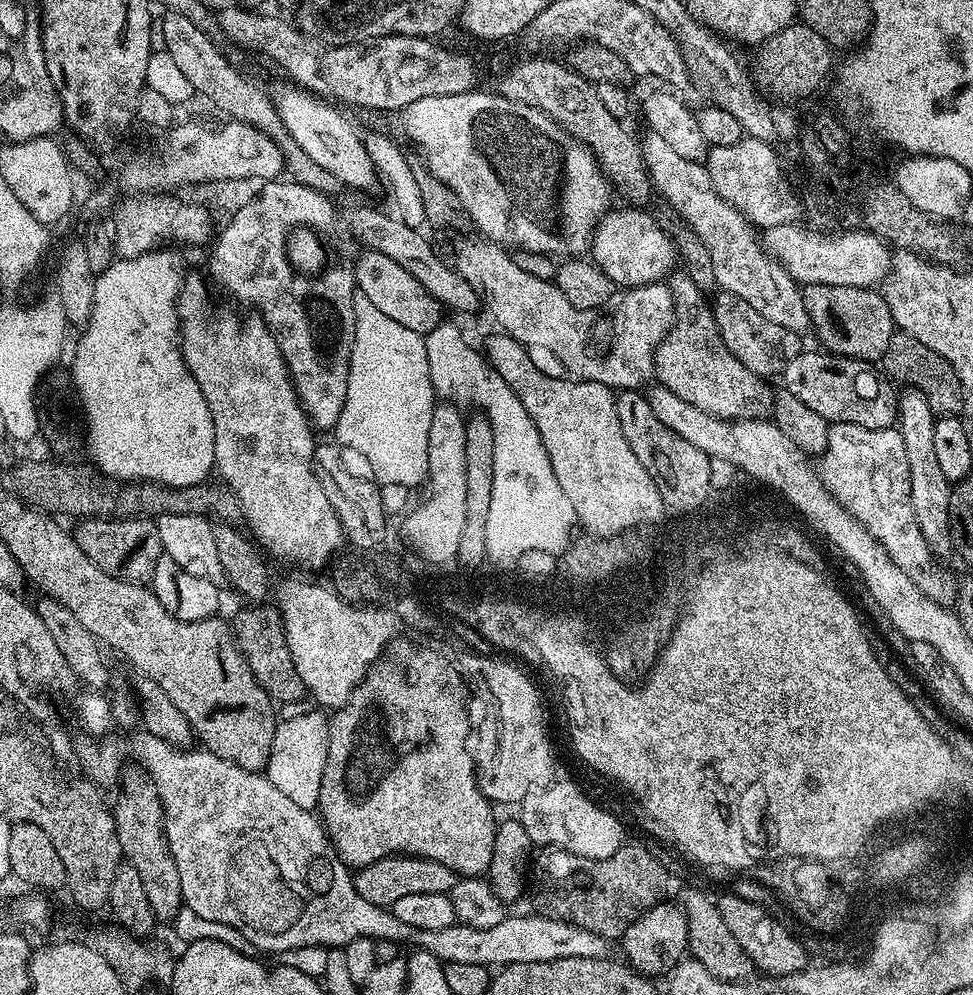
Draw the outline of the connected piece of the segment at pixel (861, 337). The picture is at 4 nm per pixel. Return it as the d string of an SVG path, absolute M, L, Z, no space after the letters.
M806 284L802 288L808 323L820 335L820 340L827 351L838 356L849 356L855 360L869 362L883 361L886 346L897 331L892 320L890 306L886 306L883 295L871 288L854 286L822 286Z

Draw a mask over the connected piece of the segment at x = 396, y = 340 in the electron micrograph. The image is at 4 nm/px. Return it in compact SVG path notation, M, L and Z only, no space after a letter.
M358 294L354 298L356 329L350 358L350 378L346 382L346 402L334 429L335 443L341 449L357 452L372 467L371 475L381 485L397 484L400 488L423 485L427 474L427 439L430 418L438 405L436 391L430 382L430 370L426 362L424 336L408 330L399 322L382 314L369 298Z

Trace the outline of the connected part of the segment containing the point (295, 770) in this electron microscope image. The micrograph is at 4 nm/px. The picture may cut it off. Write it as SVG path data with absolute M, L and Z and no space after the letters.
M319 711L316 712L308 712L305 716L292 716L289 720L281 719L277 723L266 769L270 783L282 794L286 794L290 802L309 810L319 805L322 770L326 766L328 753L328 720L320 717Z

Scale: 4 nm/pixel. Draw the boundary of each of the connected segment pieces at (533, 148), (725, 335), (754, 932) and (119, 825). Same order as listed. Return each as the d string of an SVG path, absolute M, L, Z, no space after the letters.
M480 91L446 94L434 98L418 98L418 102L411 102L395 113L396 128L416 147L417 154L421 156L417 157L422 161L424 167L431 170L442 182L446 182L446 186L450 186L450 190L454 190L454 194L458 194L461 209L466 213L466 216L469 216L476 223L475 231L479 235L493 240L495 244L509 250L525 248L526 251L532 252L531 254L536 256L551 256L553 258L583 257L589 251L592 234L595 232L597 224L604 219L604 215L613 207L614 188L613 185L608 183L608 178L600 168L600 163L586 145L575 140L570 134L566 134L566 130L559 128L546 114L542 114L536 108L514 102L510 98L502 98L496 95L495 91Z
M717 291L715 296L711 301L714 322L730 354L734 354L734 358L738 358L738 362L742 362L746 370L759 376L773 378L772 376L779 377L783 374L786 366L794 362L794 358L802 350L801 337L786 330L786 326L778 326L778 322L770 322L770 318L762 318L762 314L758 314L758 310L750 306L750 302L742 302L738 294Z
M744 896L719 897L716 905L722 914L722 922L726 922L726 927L730 930L730 934L734 934L738 946L746 950L753 965L759 971L761 968L765 977L789 976L809 967L810 953L803 943L795 935L792 937L762 905L755 904L754 901L747 900Z
M139 766L131 767L125 767L119 777L120 797L116 804L114 800L112 814L120 854L130 866L134 866L134 870L138 870L138 878L142 878L146 899L149 900L150 910L154 910L157 921L172 922L184 904L184 895L178 882L178 866L174 866L174 858L164 838L164 807L156 783L148 777L148 773Z

